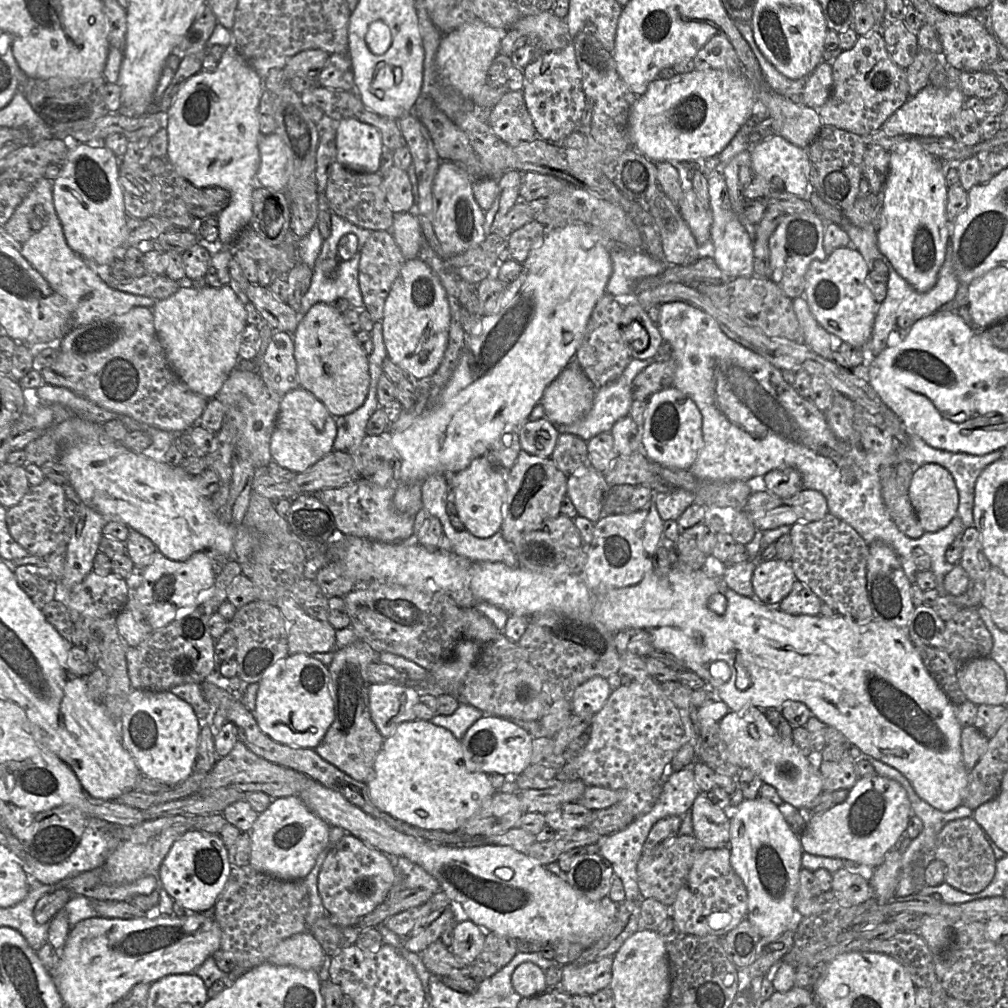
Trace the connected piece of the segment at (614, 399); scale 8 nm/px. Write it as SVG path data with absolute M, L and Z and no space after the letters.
M633 358L617 380L596 390L588 414L572 425L558 426L559 433L570 433L587 442L602 432L610 432L619 419L629 415L634 401L631 394L632 382L652 362L653 358Z

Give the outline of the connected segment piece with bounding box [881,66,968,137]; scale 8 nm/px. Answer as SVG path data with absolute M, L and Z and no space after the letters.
M946 67L948 83L944 86L928 84L915 96L899 107L881 126L881 130L891 136L909 137L945 137L949 136L949 120L965 105L968 98L958 85L958 75L961 71Z

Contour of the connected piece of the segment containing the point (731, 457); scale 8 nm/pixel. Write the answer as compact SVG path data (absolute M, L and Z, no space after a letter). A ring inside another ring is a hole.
M666 302L660 305L658 329L664 342L668 342L673 351L676 371L672 386L688 395L699 408L702 415L703 446L697 460L688 469L696 478L705 482L740 480L749 481L762 478L774 469L794 468L802 478L804 489L821 492L828 506L828 513L849 524L869 545L881 541L889 545L901 563L902 569L917 573L911 551L914 547L922 548L931 561L931 571L936 579L935 589L938 595L949 595L944 590L944 577L950 571L945 559L948 546L965 528L974 527L973 505L975 483L981 472L992 462L1001 458L1001 450L984 455L971 455L949 452L931 447L915 434L909 434L909 443L895 448L892 455L877 455L866 452L860 446L852 446L839 440L830 430L825 413L819 410L808 398L801 397L782 376L782 370L772 365L762 356L741 346L725 335L717 322L701 309L684 302ZM901 461L915 466L935 463L944 467L953 477L958 492L958 510L950 523L936 532L924 532L917 539L903 534L893 522L884 504L880 468L883 464L895 467Z

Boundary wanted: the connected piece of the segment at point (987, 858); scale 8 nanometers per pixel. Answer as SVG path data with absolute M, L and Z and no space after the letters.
M971 818L957 819L947 823L938 833L934 858L945 866L945 881L953 888L967 894L975 894L984 890L993 880L996 872L995 855L985 839L985 832Z

